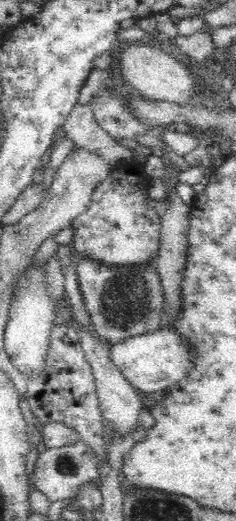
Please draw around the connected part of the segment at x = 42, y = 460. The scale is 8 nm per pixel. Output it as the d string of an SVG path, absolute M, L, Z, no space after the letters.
M80 440L70 446L64 446L54 450L45 450L38 455L35 463L35 472L33 473L33 483L38 491L44 493L47 499L60 501L62 499L75 498L78 489L98 478L98 462L92 446Z

